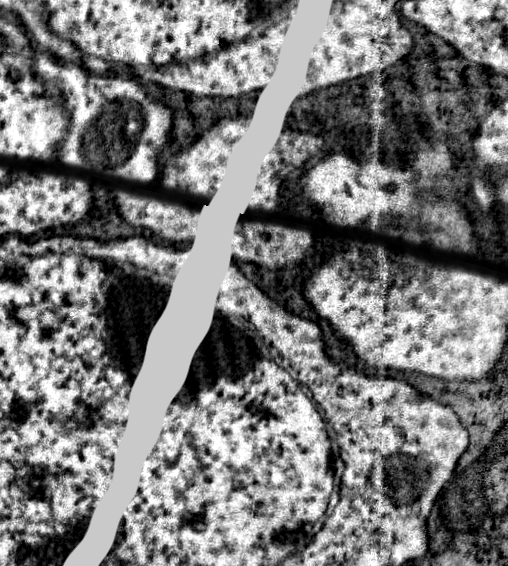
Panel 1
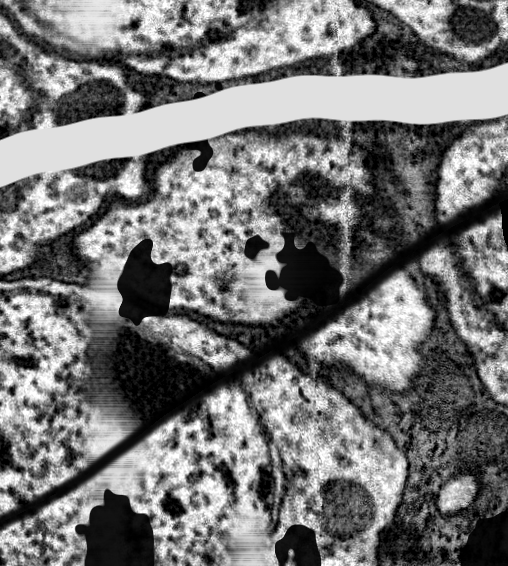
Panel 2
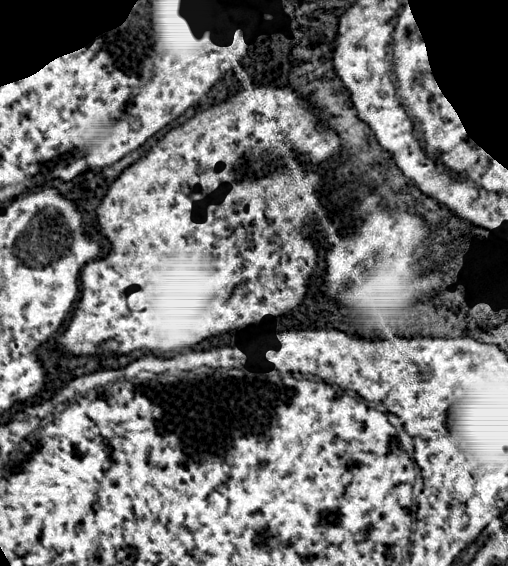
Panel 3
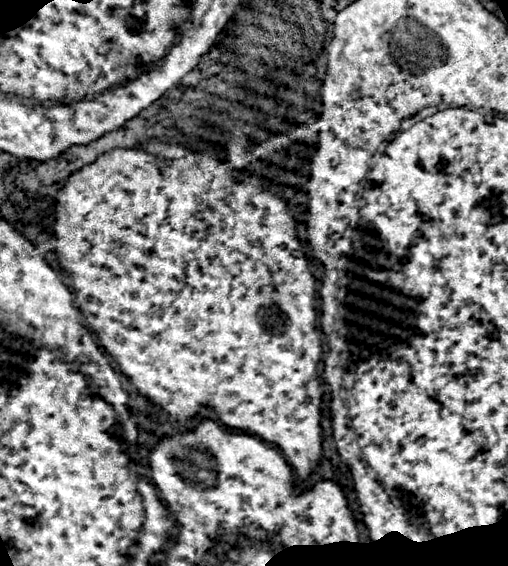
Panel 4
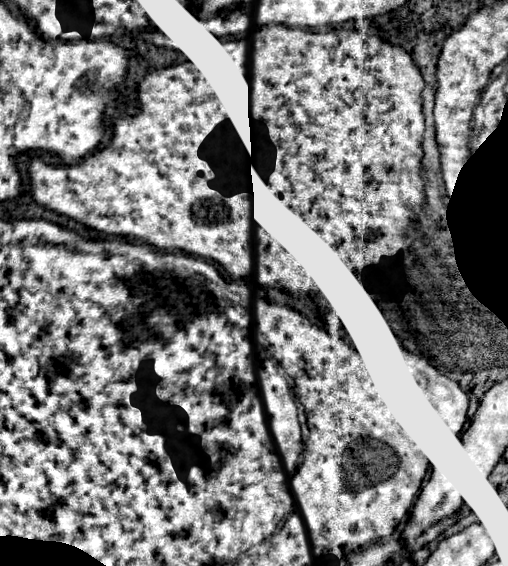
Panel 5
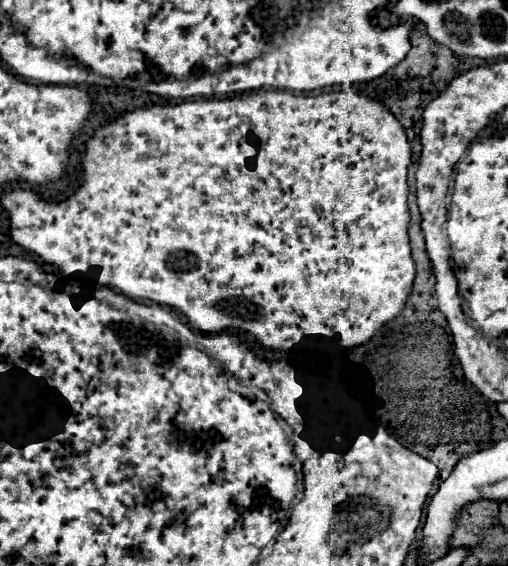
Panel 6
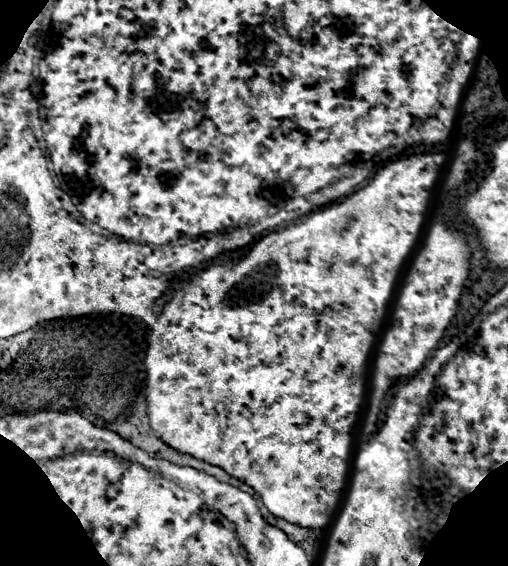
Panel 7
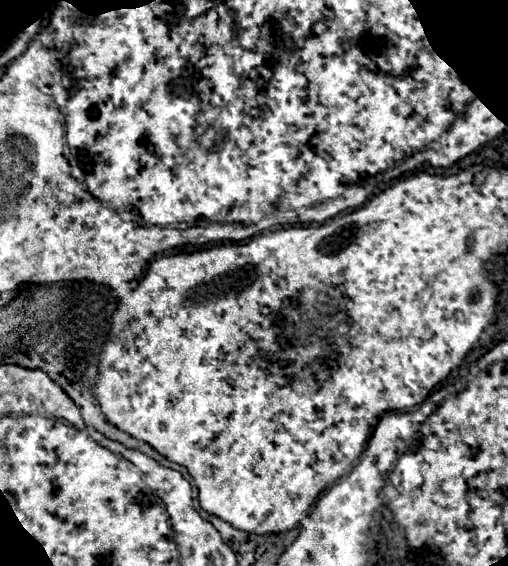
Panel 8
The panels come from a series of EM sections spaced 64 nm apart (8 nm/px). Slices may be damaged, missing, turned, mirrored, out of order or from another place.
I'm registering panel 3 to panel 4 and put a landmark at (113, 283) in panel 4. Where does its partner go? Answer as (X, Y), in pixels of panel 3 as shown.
(212, 145)

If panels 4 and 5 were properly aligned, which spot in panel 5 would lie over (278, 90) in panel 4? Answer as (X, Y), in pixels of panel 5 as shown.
(412, 299)

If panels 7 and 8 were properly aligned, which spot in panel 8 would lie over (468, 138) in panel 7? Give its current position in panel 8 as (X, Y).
(500, 194)

